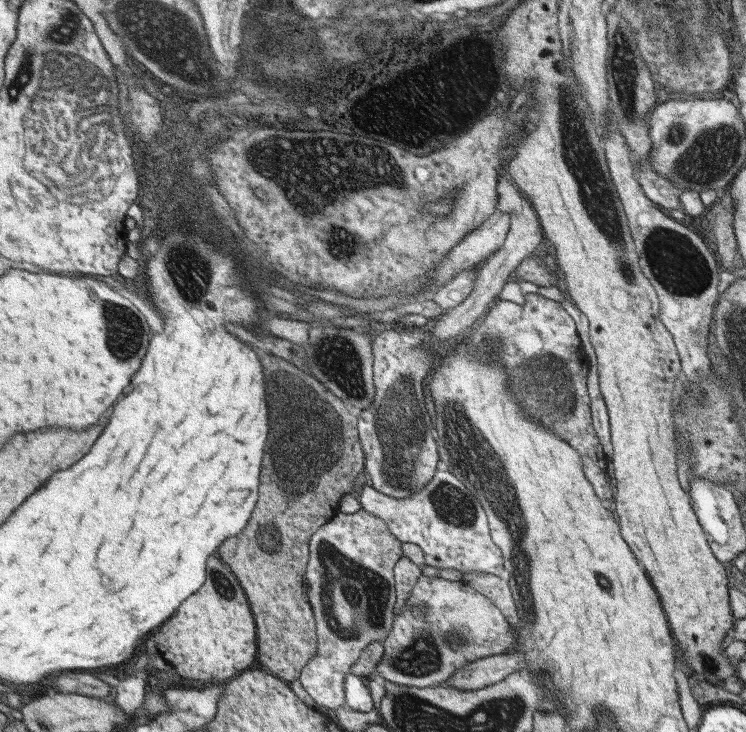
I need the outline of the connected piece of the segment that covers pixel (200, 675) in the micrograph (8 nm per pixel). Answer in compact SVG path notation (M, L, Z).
M209 556L205 561L205 581L199 587L198 592L187 597L187 602L179 606L179 614L173 614L171 618L163 621L160 628L151 634L151 640L155 642L155 648L162 658L171 666L171 671L184 679L198 682L211 682L219 684L219 680L238 676L237 672L247 668L253 662L255 656L255 626L251 620L251 612L245 600L243 590L235 582L233 574L229 572L229 565L217 556Z

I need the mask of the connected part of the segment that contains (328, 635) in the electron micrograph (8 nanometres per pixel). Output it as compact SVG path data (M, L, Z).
M359 509L351 514L334 514L327 523L319 525L309 535L308 552L305 580L308 602L315 620L317 651L301 669L298 680L315 704L334 711L345 706L343 677L349 673L349 667L358 659L361 650L373 641L383 644L383 639L390 634L395 604L393 565L402 556L401 542L394 538L377 516Z

